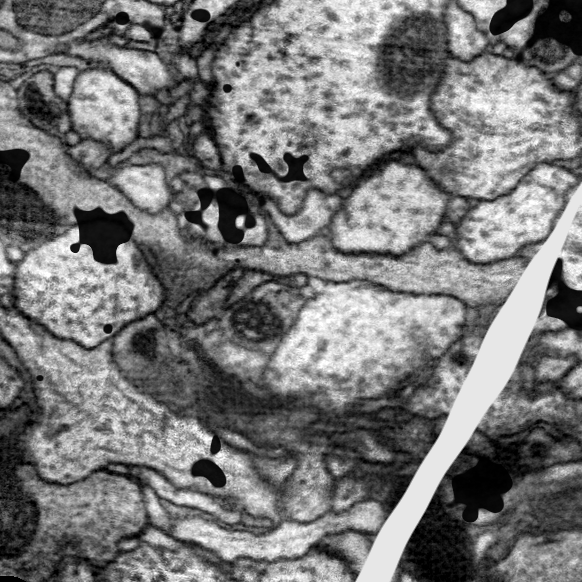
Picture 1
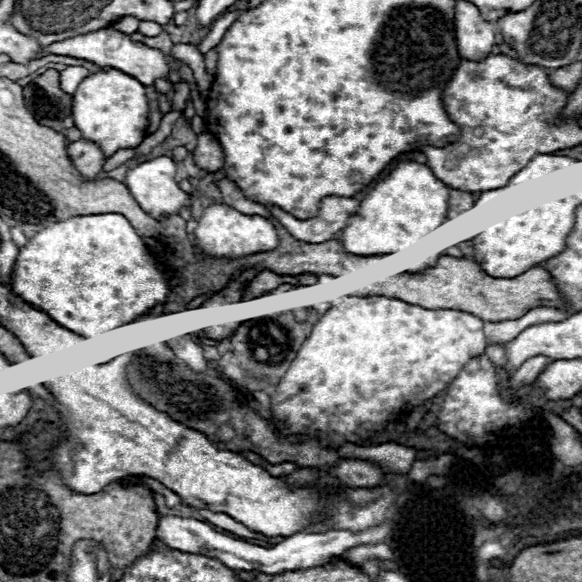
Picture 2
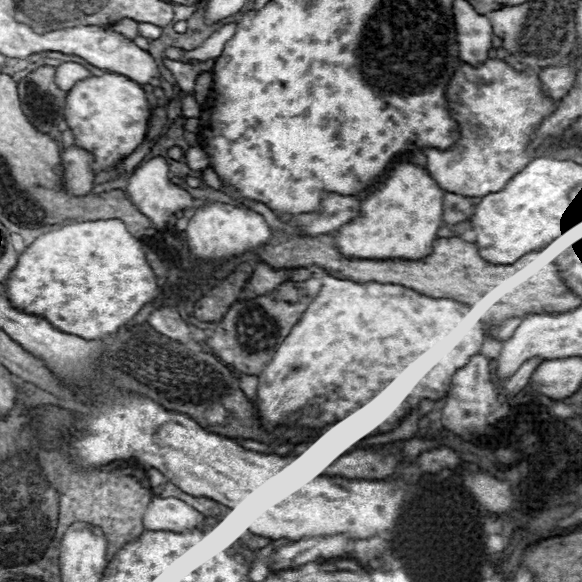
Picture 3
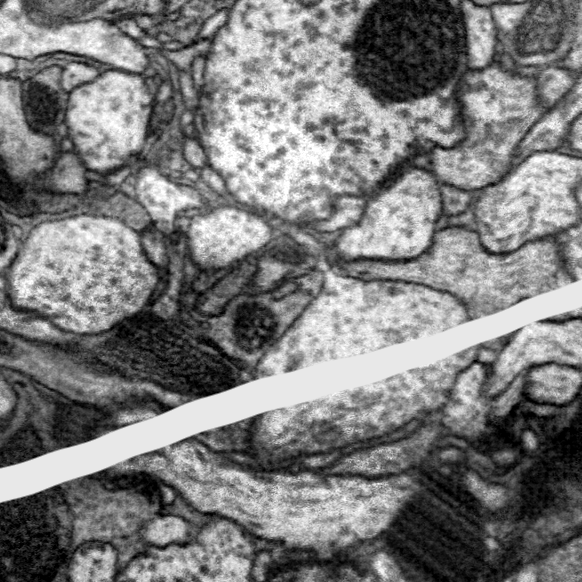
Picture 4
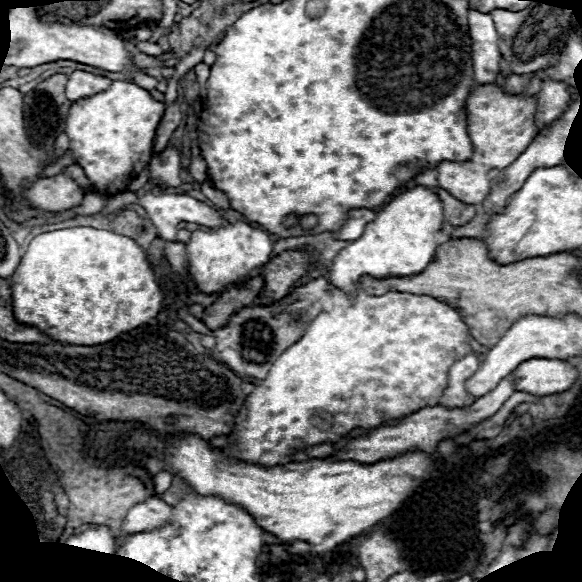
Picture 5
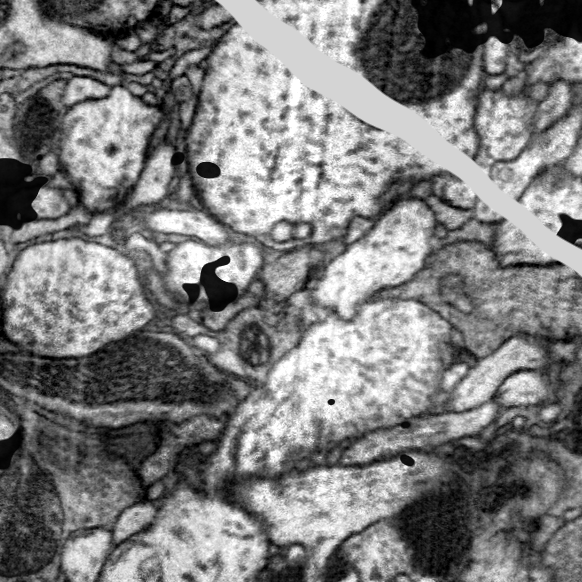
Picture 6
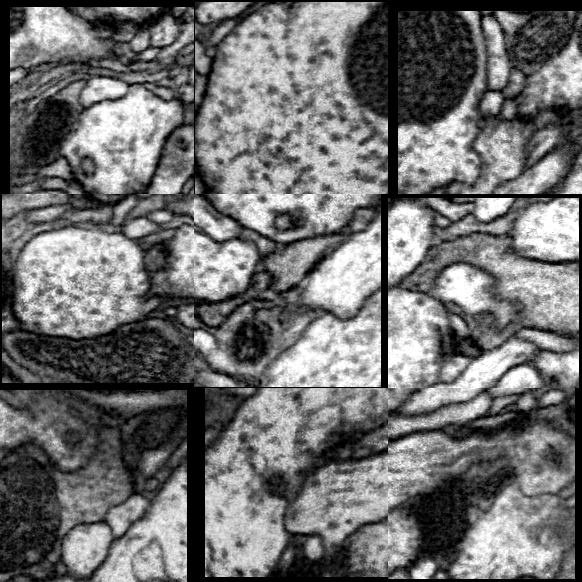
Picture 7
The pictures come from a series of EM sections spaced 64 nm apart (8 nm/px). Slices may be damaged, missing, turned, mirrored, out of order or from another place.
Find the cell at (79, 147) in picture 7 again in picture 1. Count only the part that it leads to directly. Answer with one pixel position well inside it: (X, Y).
(104, 108)

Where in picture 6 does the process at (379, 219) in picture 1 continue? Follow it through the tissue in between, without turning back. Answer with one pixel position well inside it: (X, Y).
(396, 247)

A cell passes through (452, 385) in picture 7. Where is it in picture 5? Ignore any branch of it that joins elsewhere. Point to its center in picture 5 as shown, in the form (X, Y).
(533, 336)

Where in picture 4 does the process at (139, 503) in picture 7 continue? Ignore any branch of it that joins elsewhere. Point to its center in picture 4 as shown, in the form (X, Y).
(165, 530)

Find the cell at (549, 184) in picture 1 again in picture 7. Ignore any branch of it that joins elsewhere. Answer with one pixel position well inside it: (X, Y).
(571, 227)

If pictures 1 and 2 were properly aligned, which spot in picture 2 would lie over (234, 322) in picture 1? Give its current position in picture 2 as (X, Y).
(251, 338)

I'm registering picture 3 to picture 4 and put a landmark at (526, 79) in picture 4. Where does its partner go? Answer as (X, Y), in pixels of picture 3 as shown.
(523, 80)

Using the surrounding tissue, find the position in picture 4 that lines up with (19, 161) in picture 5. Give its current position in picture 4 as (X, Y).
(15, 151)

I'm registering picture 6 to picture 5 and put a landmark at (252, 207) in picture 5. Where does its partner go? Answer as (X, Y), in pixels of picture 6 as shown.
(242, 219)

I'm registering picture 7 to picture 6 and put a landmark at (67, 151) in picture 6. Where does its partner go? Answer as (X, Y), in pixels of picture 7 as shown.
(82, 152)

